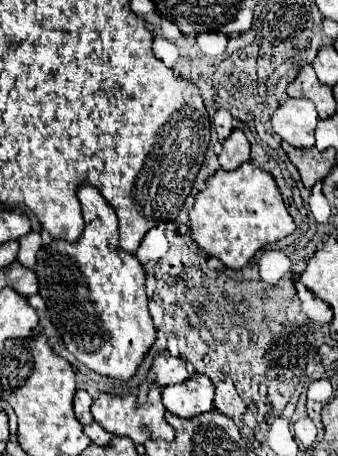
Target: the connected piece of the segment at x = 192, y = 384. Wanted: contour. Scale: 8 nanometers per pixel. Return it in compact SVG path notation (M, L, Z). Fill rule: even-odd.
M193 373L187 381L163 389L163 405L169 413L191 419L213 409L215 387L207 375Z

